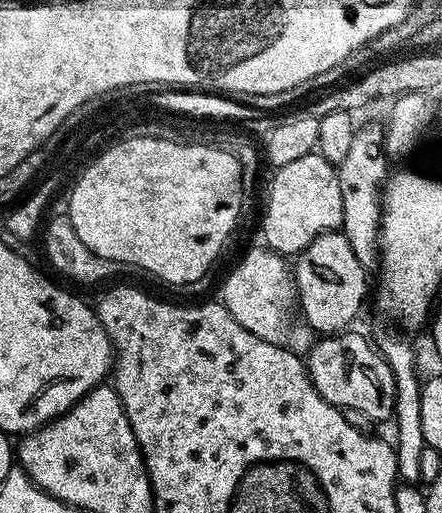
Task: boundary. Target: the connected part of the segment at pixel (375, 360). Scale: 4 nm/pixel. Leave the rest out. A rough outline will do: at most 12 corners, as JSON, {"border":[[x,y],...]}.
{"border":[[359,333],[318,338],[313,387],[368,422],[395,412],[395,380]]}

